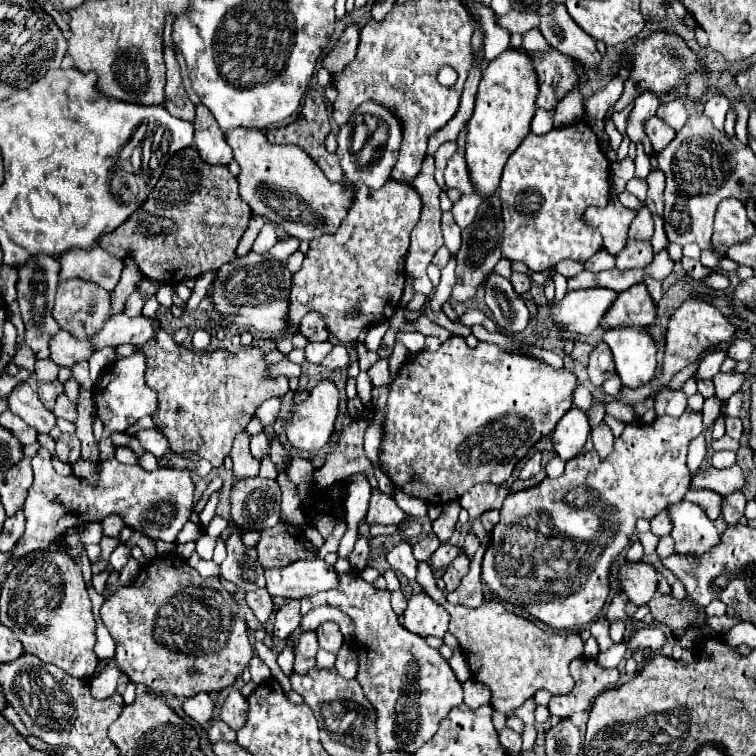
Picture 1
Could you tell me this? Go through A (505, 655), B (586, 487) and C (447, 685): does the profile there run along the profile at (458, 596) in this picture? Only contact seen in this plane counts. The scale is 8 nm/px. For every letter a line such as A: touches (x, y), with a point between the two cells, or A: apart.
A: touches (463, 604)
B: touches (480, 568)
C: apart

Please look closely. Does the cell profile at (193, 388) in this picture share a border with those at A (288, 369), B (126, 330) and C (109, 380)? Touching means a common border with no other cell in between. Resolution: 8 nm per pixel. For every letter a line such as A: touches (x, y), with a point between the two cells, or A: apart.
A: touches (276, 376)
B: touches (138, 345)
C: touches (143, 376)

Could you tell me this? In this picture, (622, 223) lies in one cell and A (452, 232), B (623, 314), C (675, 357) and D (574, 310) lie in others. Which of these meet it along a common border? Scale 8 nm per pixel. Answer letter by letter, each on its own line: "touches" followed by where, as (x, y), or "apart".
A: apart
B: apart
C: apart
D: apart

